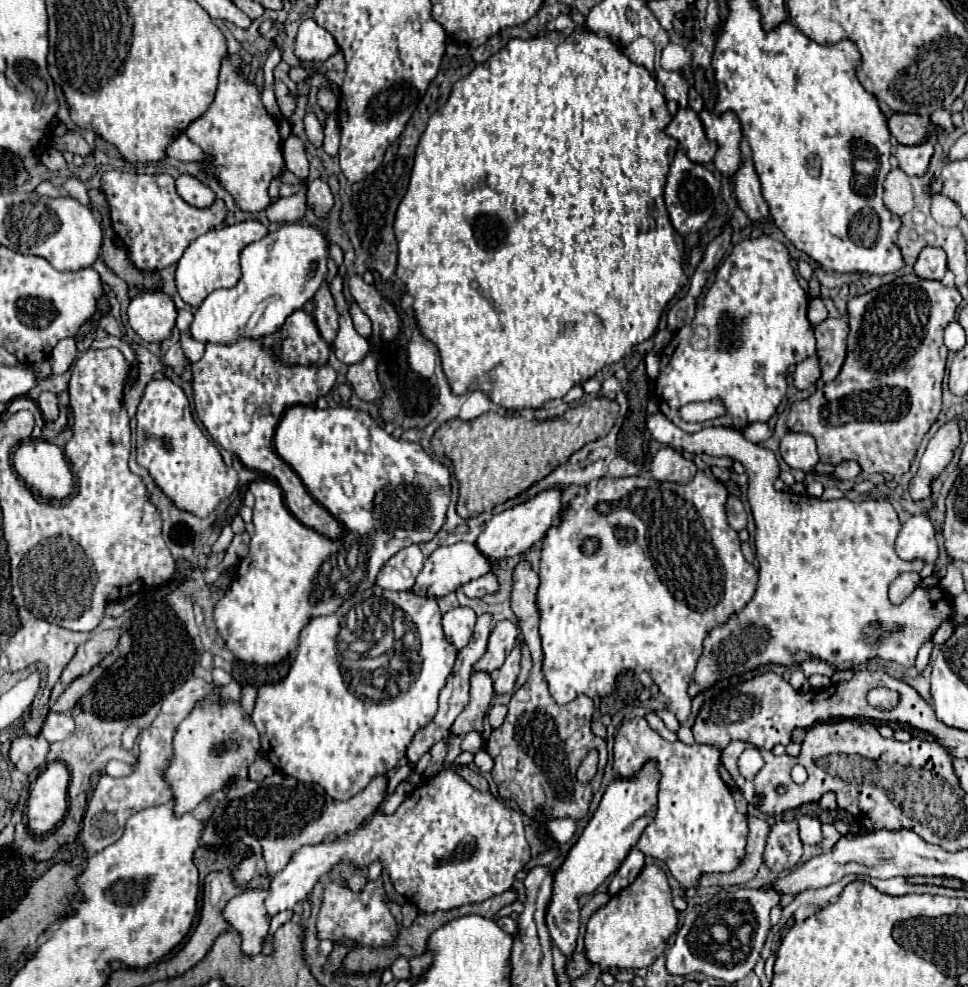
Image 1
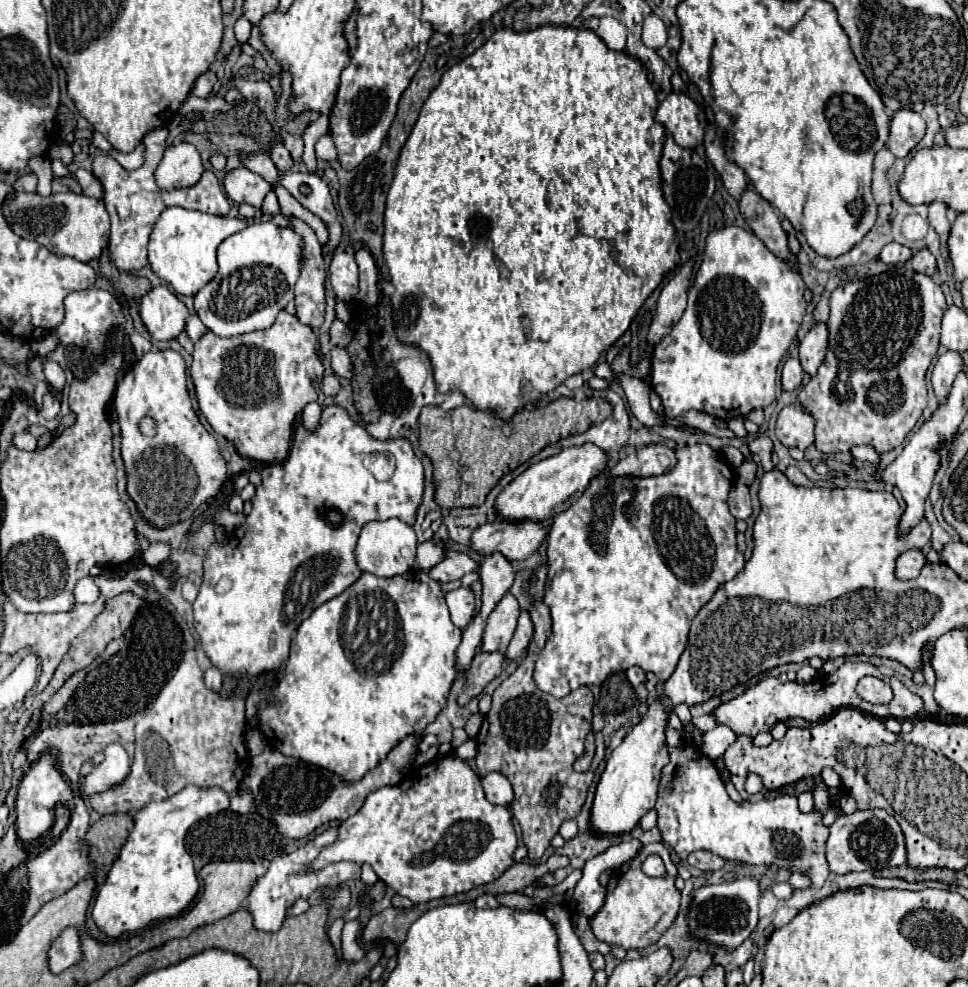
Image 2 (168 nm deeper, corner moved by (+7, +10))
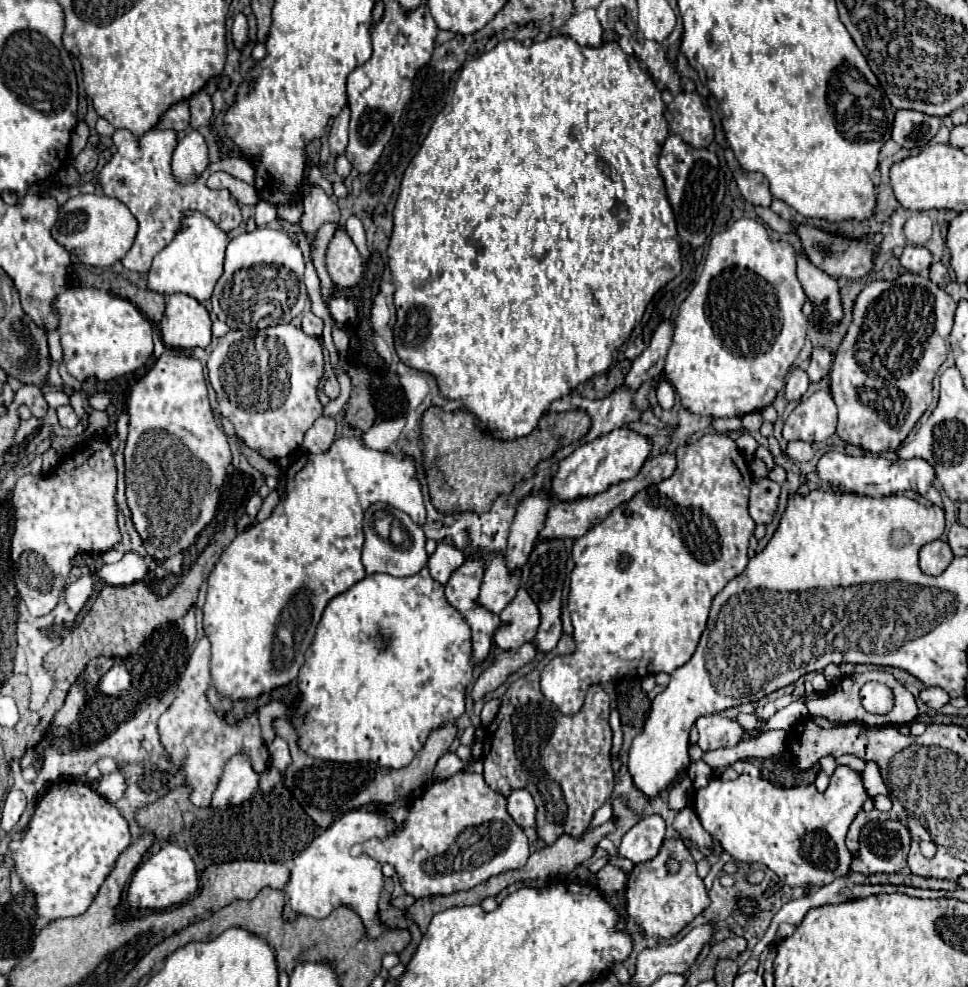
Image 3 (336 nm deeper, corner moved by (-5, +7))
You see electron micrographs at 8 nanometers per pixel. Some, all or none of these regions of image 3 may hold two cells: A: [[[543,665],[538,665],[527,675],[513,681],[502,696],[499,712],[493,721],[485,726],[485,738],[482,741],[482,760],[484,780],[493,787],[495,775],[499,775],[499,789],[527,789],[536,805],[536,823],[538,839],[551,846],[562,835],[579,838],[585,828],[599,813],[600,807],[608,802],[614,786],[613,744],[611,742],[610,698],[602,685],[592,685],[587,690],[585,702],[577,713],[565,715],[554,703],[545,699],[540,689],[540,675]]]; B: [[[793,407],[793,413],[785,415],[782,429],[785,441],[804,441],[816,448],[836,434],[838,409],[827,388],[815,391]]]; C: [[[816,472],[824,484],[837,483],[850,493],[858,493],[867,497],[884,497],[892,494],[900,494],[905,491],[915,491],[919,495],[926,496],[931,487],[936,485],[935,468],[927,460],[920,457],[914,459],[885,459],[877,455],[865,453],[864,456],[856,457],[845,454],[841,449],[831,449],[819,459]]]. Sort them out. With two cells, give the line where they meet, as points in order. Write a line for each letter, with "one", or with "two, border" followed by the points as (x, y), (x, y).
A: one
B: one
C: one

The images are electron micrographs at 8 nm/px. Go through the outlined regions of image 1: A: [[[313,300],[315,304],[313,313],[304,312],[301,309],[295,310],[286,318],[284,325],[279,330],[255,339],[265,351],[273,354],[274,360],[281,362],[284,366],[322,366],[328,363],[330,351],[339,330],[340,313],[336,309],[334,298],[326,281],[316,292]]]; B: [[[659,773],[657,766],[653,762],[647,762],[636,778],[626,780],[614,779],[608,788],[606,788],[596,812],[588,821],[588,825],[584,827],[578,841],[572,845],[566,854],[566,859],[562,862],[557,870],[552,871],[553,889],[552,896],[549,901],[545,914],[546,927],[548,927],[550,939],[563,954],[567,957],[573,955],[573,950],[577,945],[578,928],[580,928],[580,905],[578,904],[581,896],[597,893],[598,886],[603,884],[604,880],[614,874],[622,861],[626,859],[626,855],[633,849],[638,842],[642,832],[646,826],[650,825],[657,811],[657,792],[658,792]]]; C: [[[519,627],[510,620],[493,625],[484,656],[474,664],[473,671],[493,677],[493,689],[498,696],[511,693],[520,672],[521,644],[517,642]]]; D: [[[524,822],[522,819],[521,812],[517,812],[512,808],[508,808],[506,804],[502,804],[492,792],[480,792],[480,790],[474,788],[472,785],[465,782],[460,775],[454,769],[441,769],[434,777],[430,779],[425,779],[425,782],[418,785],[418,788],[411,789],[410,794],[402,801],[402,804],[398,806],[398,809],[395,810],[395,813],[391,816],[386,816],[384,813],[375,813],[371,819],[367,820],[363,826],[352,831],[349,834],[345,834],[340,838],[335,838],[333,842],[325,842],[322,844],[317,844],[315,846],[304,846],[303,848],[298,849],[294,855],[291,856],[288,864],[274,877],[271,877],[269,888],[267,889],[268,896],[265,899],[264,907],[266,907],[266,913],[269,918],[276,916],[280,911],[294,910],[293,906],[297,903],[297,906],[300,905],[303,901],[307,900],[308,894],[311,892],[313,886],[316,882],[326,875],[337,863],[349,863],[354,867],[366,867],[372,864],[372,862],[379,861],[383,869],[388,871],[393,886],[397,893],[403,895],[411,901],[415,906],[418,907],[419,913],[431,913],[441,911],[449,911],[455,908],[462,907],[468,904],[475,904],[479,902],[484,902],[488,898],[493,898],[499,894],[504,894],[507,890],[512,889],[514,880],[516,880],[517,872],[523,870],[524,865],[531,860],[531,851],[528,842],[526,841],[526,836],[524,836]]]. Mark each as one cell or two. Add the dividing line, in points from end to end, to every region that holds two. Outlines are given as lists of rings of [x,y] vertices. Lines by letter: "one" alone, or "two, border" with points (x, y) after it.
A: two, border (313, 313), (313, 320), (319, 334), (331, 346)
B: one
C: two, border (518, 643), (507, 653), (503, 664), (491, 675)
D: one

